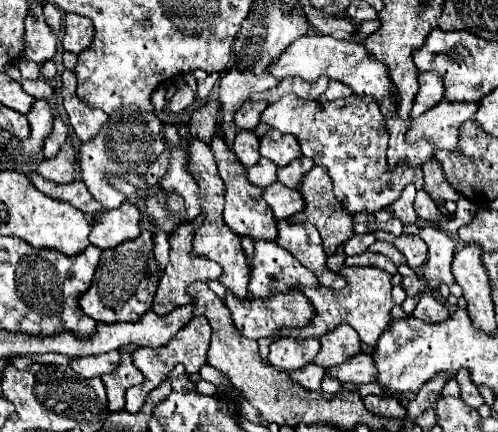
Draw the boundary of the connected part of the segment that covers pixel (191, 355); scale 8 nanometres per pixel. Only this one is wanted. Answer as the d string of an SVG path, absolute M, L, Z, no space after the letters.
M196 316L168 344L164 344L160 348L148 348L148 346L146 348L136 348L132 352L132 364L146 376L146 380L140 386L128 388L128 392L126 392L126 410L130 414L136 414L142 408L144 398L148 396L148 392L152 388L156 388L162 380L166 380L168 372L172 372L178 362L184 364L188 374L196 374L206 364L206 350L208 350L208 346L210 346L210 324L208 324L208 320L204 316Z

